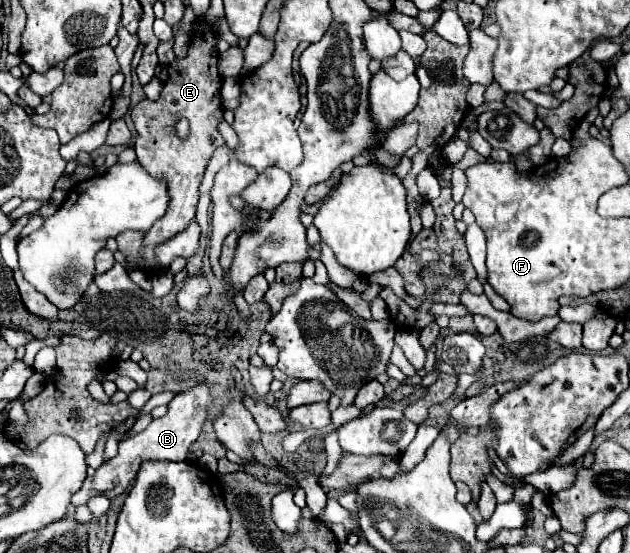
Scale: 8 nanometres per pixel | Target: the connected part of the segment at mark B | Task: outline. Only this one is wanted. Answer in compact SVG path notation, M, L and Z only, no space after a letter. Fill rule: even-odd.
M197 384L197 386L177 394L169 402L169 406L167 406L169 410L167 410L167 414L163 418L153 418L151 424L143 432L119 442L119 454L113 460L101 464L95 470L95 474L85 480L83 488L71 498L71 502L75 506L83 506L93 496L99 496L99 494L103 494L107 498L115 498L115 496L123 494L131 486L131 482L135 480L135 476L137 476L143 462L149 462L149 460L153 460L153 462L155 460L181 462L181 460L185 460L185 452L199 438L199 432L201 432L203 422L207 418L207 402L209 400L211 400L211 394L209 394L207 384ZM111 480L113 480L113 486L111 486Z

